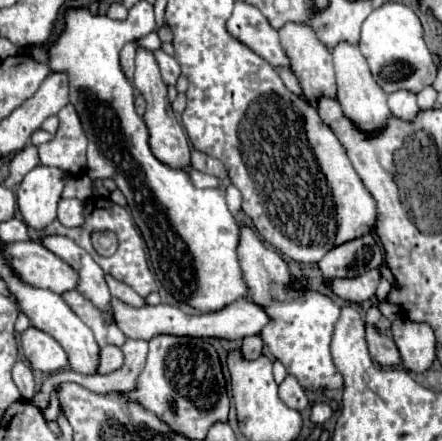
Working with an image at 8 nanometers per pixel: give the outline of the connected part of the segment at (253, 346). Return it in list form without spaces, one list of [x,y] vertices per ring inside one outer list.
[[[248,336],[242,344],[242,358],[244,360],[256,360],[260,354],[262,354],[262,346],[264,342],[258,338],[258,336]]]

